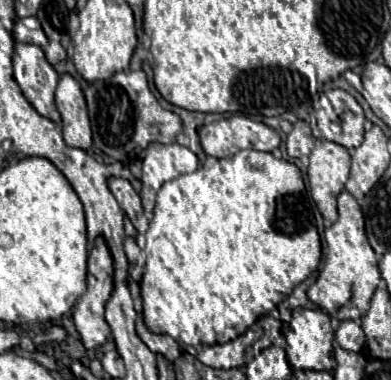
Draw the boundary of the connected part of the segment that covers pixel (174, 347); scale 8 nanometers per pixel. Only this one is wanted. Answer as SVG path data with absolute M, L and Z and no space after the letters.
M139 313L137 315L137 326L136 331L139 333L139 337L145 341L145 345L153 351L153 353L159 353L163 355L169 363L173 363L179 355L181 355L181 347L179 343L169 337L169 335L161 335L161 333L151 333L145 323L143 323L143 315Z

